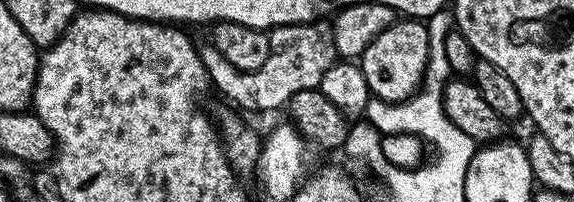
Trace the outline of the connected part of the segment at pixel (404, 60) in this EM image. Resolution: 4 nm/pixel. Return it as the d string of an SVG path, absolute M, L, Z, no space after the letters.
M413 17L399 18L380 37L376 37L364 49L360 66L364 81L368 81L371 96L389 103L402 103L411 99L422 85L428 65L428 29L425 22Z

